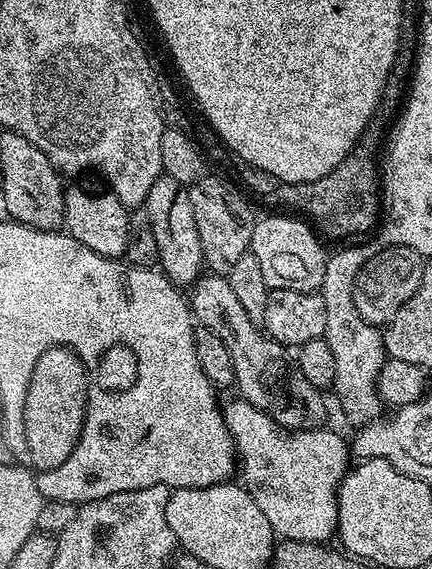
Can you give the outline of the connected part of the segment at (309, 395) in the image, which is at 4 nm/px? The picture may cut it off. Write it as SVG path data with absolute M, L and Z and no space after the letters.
M203 274L199 276L189 289L188 303L195 321L201 327L214 332L216 338L220 338L220 342L228 346L228 354L232 354L236 392L241 399L252 402L256 410L268 414L281 428L292 432L300 432L304 428L316 428L325 421L322 420L326 416L326 408L322 405L323 393L316 386L312 386L312 382L308 382L304 374L300 374L297 363L291 357L290 360L286 357L287 349L271 340L252 318L248 318L248 310L240 306L236 293L232 291L229 279L225 275Z

